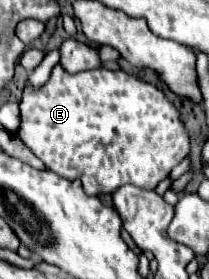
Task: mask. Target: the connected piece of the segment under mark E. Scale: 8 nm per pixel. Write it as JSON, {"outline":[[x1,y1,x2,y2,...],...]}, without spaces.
{"outline":[[57,63,45,85,25,85,19,111,21,123,17,137,45,163,47,169,59,173,61,177,81,179,83,189,89,195,107,195,125,183,155,191,155,187,169,177,171,169,189,155,191,147,191,137,181,121,179,109,161,89,125,71,93,69,69,73]]}

